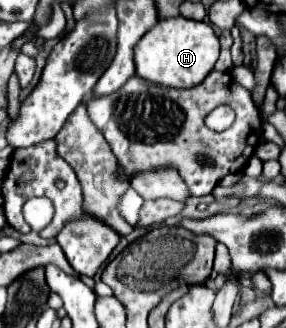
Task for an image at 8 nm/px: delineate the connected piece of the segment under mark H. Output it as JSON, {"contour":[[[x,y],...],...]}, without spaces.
{"contour":[[[182,16],[160,20],[152,30],[142,36],[142,40],[134,48],[136,74],[164,88],[194,88],[202,84],[204,78],[214,70],[218,56],[220,42],[212,26]]]}

